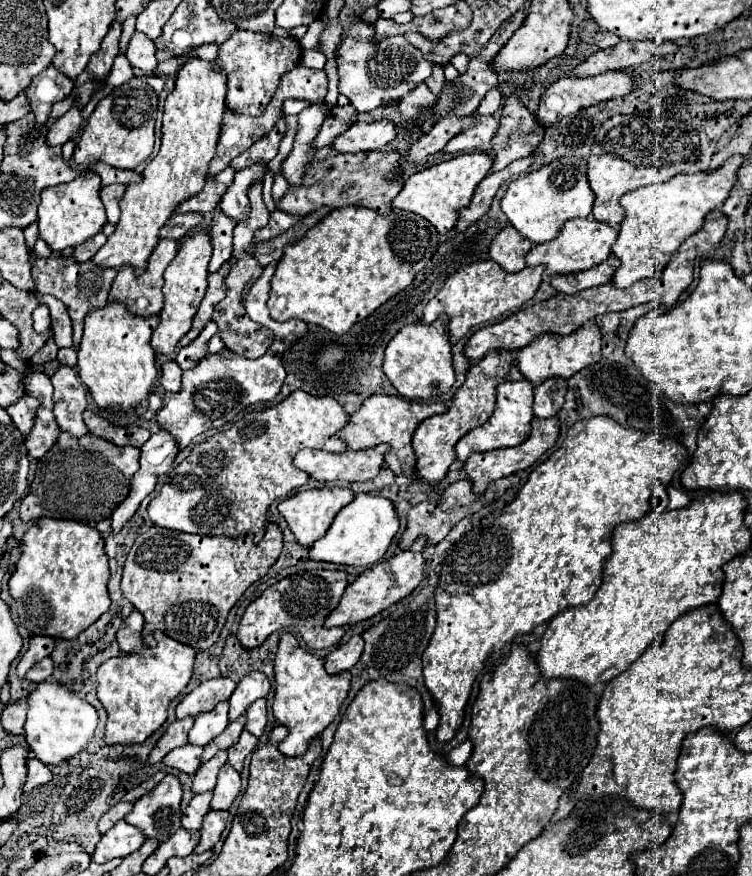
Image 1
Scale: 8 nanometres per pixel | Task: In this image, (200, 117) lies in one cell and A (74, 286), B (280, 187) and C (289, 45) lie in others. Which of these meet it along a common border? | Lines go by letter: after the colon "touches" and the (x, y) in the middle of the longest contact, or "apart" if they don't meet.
A: touches (103, 266)
B: apart
C: touches (225, 82)

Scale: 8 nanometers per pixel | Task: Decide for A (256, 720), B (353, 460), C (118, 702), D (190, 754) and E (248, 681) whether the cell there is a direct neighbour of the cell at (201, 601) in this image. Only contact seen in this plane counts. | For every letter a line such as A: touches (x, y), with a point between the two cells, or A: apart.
A: apart
B: apart
C: touches (176, 639)
D: apart
E: apart

